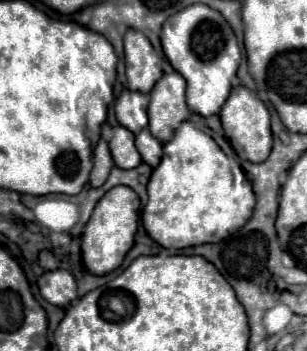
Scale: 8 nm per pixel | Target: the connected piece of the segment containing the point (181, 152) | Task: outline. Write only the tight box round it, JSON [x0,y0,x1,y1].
[141,121,249,249]

